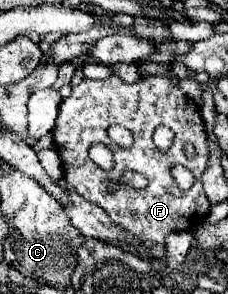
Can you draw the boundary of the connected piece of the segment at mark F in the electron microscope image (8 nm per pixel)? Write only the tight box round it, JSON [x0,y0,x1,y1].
[52,75,210,243]

